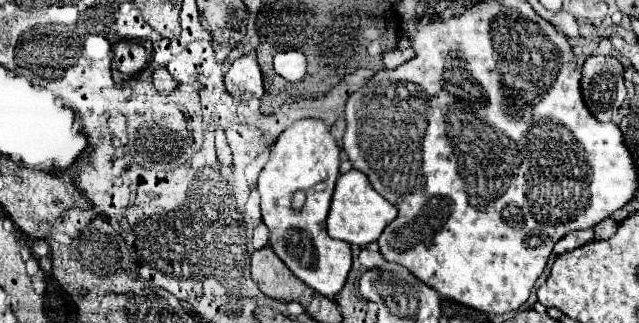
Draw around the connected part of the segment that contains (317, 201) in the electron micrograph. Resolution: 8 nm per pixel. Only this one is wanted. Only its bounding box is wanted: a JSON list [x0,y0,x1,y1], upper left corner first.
[258,119,352,299]

